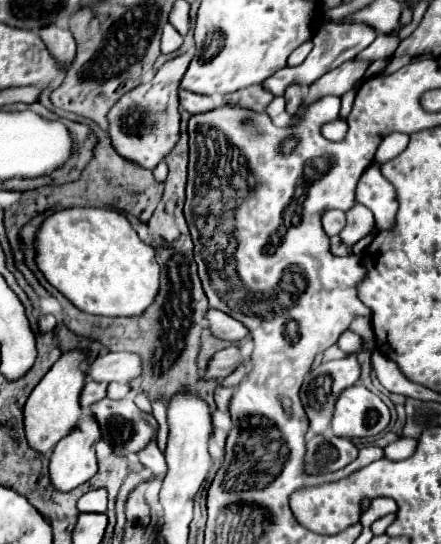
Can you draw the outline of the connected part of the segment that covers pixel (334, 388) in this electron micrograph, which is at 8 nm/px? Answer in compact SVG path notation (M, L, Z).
M348 355L340 361L322 363L318 369L306 375L300 397L310 419L310 429L314 433L324 433L330 427L338 395L346 387L356 385L358 379L360 363L356 361L356 355Z

